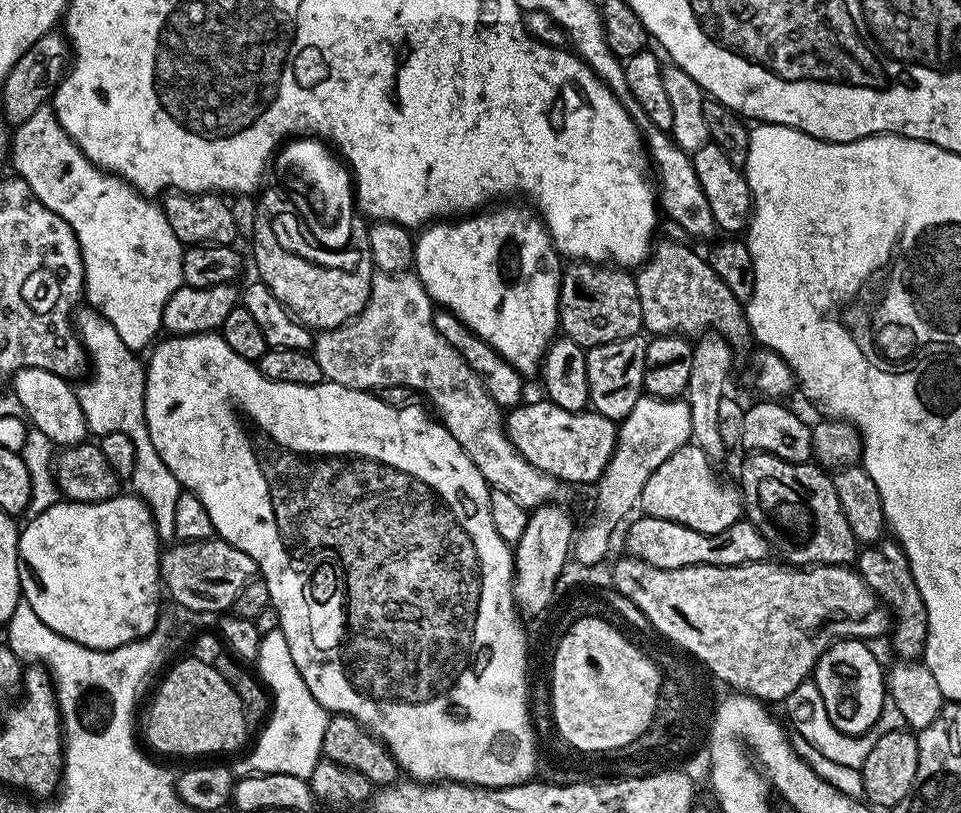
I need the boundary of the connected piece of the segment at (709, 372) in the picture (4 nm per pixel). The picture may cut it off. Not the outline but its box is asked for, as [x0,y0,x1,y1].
[686,332,734,462]

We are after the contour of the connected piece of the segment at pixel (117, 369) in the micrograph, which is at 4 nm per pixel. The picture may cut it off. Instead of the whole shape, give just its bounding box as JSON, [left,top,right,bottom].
[75,306,182,542]

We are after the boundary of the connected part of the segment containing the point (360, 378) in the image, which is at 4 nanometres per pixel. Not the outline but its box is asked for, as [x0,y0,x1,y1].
[314,272,558,510]

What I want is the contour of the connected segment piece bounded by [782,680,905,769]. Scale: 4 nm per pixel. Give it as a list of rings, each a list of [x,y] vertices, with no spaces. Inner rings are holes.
[[[807,680],[801,686],[798,686],[793,693],[788,694],[782,702],[782,708],[785,708],[788,720],[796,730],[796,734],[809,742],[810,745],[821,751],[826,758],[838,762],[843,766],[850,766],[859,769],[864,764],[866,757],[874,748],[880,734],[893,732],[895,729],[904,728],[905,722],[898,708],[891,704],[885,703],[883,711],[880,714],[879,722],[876,723],[875,729],[866,732],[861,736],[842,735],[830,722],[829,714],[826,711],[826,704],[822,700],[822,694],[819,693],[815,681]]]

